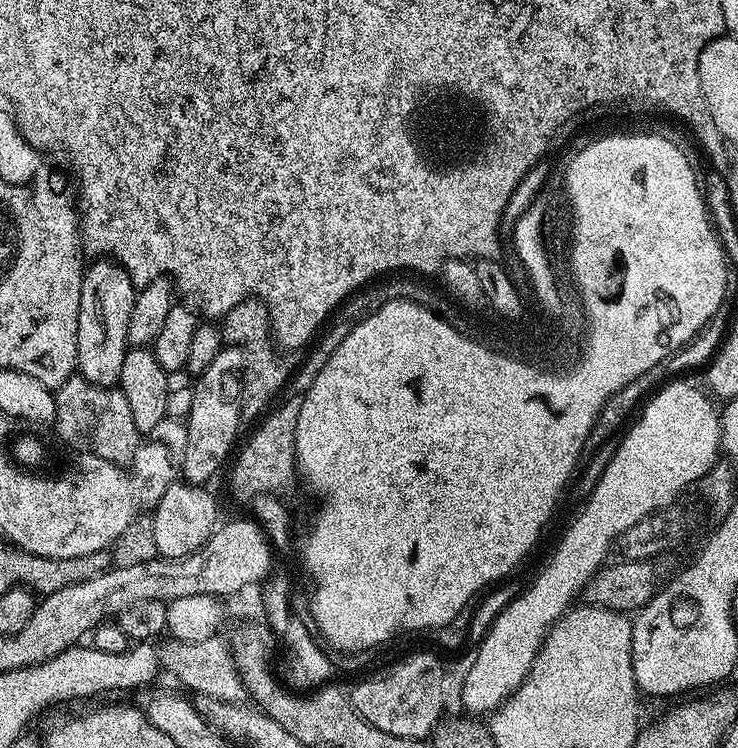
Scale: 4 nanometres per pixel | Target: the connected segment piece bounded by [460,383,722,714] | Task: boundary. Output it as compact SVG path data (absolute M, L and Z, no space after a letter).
M665 383L663 385L665 388L662 389L648 405L646 405L647 403L643 405L643 408L645 407L644 413L637 418L636 425L625 434L624 441L617 446L616 453L609 458L608 465L605 466L604 473L600 476L600 481L593 486L592 493L588 496L588 501L585 502L584 508L576 516L576 521L574 521L563 534L546 568L537 576L533 584L530 585L521 596L514 597L513 600L497 614L496 621L489 626L488 633L485 634L484 641L481 642L480 649L477 650L476 657L473 658L472 665L469 666L468 673L464 676L464 685L460 688L460 700L464 703L465 710L463 711L465 713L478 714L474 712L485 712L485 714L491 714L495 712L500 705L505 704L505 702L518 690L518 686L521 682L528 677L528 672L532 669L534 658L539 654L541 646L544 645L544 639L548 636L548 632L552 629L552 625L559 621L572 605L577 603L578 595L581 593L585 582L607 563L607 560L611 557L609 554L612 547L615 546L616 540L619 537L620 539L627 537L628 533L631 532L633 528L645 523L645 521L647 521L657 510L664 510L669 506L672 506L667 506L667 504L674 503L676 495L678 495L691 480L692 483L700 481L700 479L712 469L713 464L717 463L718 457L722 452L720 447L720 412L718 411L718 408L715 408L715 406L711 404L713 401L710 399L709 393L705 391L703 387L700 387L701 389L695 388L692 384L667 384L668 383Z

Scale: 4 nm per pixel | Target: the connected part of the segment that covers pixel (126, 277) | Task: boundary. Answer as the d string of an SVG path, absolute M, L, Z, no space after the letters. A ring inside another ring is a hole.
M96 258L85 267L78 310L78 354L76 366L79 375L103 388L119 385L122 374L122 358L129 350L126 322L130 322L130 310L134 310L137 289L130 274L111 258Z

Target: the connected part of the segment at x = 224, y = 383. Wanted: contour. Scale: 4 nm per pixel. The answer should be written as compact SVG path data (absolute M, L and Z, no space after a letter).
M221 347L220 353L206 366L201 376L191 385L193 402L186 417L186 454L180 471L187 483L207 485L208 479L224 464L224 459L233 455L237 447L236 431L242 426L241 399L242 377L246 372L246 355L241 348Z

